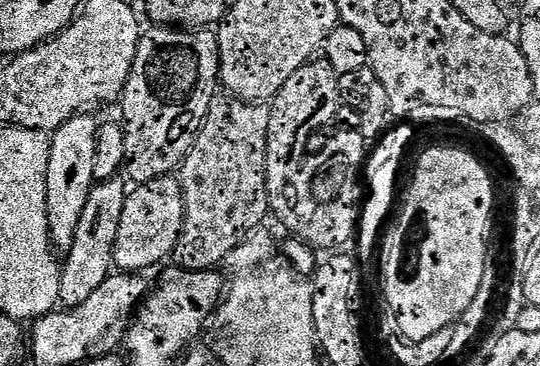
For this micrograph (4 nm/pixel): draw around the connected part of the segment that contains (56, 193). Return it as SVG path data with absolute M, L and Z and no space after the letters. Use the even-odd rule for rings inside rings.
M92 114L77 115L71 121L63 123L57 131L52 132L49 140L49 164L47 165L47 217L49 218L49 238L52 239L54 248L58 252L68 252L69 247L73 244L76 226L79 225L79 219L83 216L83 209L87 206L88 195L91 193L95 184L95 149L97 148L97 133L99 130L98 120L93 120Z

